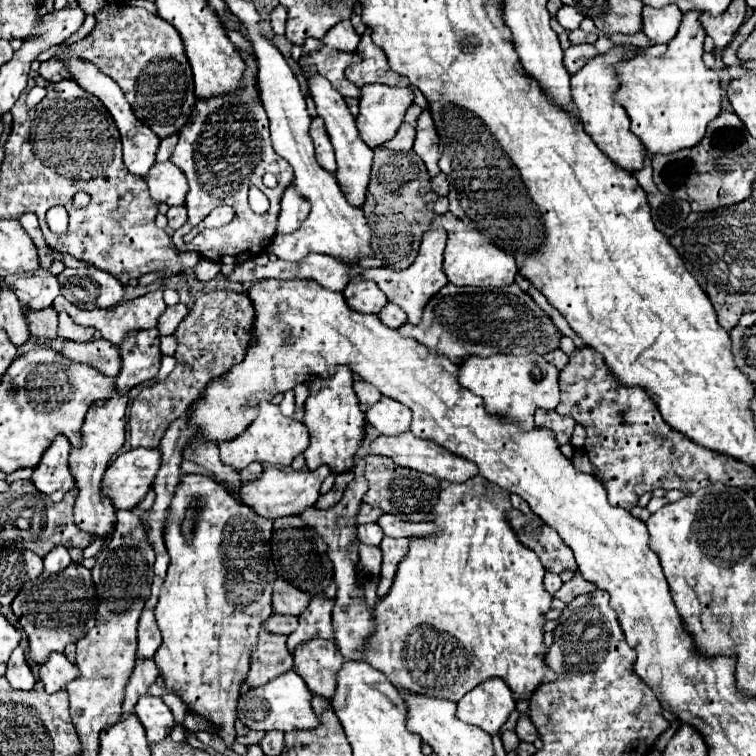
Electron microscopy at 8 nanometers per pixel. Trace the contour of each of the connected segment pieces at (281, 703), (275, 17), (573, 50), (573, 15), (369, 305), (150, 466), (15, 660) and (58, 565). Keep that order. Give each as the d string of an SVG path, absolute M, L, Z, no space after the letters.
M293 670L269 680L263 686L245 690L239 696L239 704L237 704L237 714L239 720L253 728L253 730L281 730L281 732L289 732L289 730L311 730L313 726L319 724L313 708L311 708L311 698L313 692L307 688L307 684L301 680L301 676Z
M279 4L271 12L271 26L273 26L275 34L285 34L285 22L287 22L287 10L285 10L285 6Z
M581 44L581 46L569 46L565 50L565 68L569 70L569 74L575 74L589 58L593 58L593 54L597 54L595 46L591 44Z
M561 6L557 12L557 20L565 30L575 30L575 28L579 28L583 16L573 6Z
M355 276L347 284L347 288L343 290L343 296L353 310L367 312L367 314L375 314L387 304L387 298L381 292L381 288L373 280L365 280L361 276Z
M131 448L107 468L103 494L111 498L115 508L131 510L145 498L159 468L161 452L157 448Z
M15 648L9 662L7 662L7 674L5 678L9 680L9 684L17 690L31 690L35 686L35 678L25 662L25 654L23 648Z
M57 546L53 548L45 558L45 572L49 574L55 574L55 572L61 572L65 570L65 566L71 564L71 556L69 556L69 550L63 548L63 546Z

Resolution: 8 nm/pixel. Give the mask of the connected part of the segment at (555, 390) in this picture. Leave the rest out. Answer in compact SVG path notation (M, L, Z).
M529 352L525 356L509 356L509 354L495 354L495 356L469 356L469 360L461 366L459 382L473 394L485 400L487 410L491 414L509 416L523 424L525 430L533 428L533 414L535 408L553 410L559 402L559 384L557 384L559 370L549 364L541 354Z

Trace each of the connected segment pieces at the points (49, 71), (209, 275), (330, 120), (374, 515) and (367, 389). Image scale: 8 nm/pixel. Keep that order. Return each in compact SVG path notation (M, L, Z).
M51 58L47 62L41 62L39 74L43 78L47 78L49 82L59 82L61 78L69 78L69 72L65 70L65 66L61 66L61 60L59 58Z
M201 258L193 270L197 280L208 282L220 272L221 266L222 264Z
M309 66L309 70L305 72L307 82L309 82L309 96L313 98L315 106L317 106L317 114L323 118L325 122L325 130L329 134L329 140L335 148L335 156L337 156L337 182L345 194L345 198L349 200L349 204L361 208L363 200L365 200L365 186L369 182L369 170L371 170L371 160L373 160L373 150L361 140L357 126L355 126L355 118L349 114L349 108L343 100L341 94L337 94L337 90L333 90L333 86L329 84L327 78L323 78L321 74L317 74L317 70L313 66Z
M361 504L359 506L359 512L357 512L357 524L365 524L365 522L377 522L377 518L381 516L383 512L369 506L369 504Z
M357 380L357 382L353 384L353 388L355 388L355 394L357 394L357 398L359 398L359 404L361 404L361 410L363 410L363 412L369 410L369 406L377 404L379 398L381 398L381 392L379 392L377 388L369 386L369 384L363 382L363 380Z

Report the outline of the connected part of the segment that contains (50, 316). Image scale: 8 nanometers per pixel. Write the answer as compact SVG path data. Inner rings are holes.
M53 308L45 310L23 310L27 328L33 336L45 336L45 338L59 338L57 336L57 312Z

